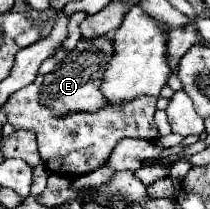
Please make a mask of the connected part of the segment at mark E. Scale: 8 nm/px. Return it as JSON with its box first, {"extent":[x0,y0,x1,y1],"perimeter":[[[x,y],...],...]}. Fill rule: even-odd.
{"extent":[42,37,112,115],"perimeter":[[[96,37],[90,41],[80,39],[76,49],[70,51],[64,61],[56,63],[56,67],[44,75],[42,83],[42,103],[54,111],[54,115],[68,115],[70,111],[86,111],[94,113],[106,105],[104,95],[100,93],[102,75],[106,65],[112,59],[112,41],[108,37]]]}

